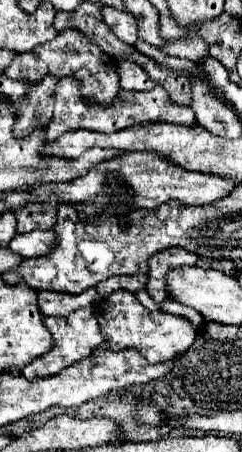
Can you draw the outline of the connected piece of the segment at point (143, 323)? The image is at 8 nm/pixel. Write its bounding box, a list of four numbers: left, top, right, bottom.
[93,291,197,365]

